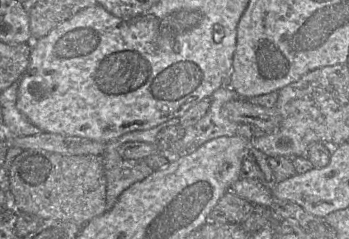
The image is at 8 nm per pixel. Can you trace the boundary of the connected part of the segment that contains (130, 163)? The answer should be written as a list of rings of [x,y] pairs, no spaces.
[[[178,118],[169,119],[147,130],[136,130],[123,134],[106,144],[102,155],[104,172],[107,180],[106,211],[111,210],[119,196],[131,185],[151,175],[155,170],[149,167],[145,159],[123,159],[118,148],[126,142],[144,142],[153,144],[157,133],[171,125],[177,125]]]

